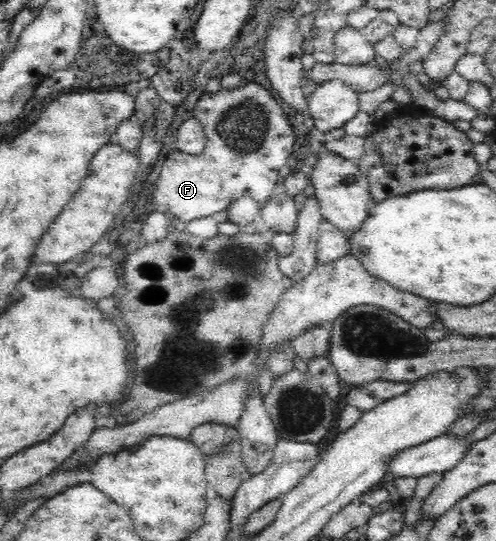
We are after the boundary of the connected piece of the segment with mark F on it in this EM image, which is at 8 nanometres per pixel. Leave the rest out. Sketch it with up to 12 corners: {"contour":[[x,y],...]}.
{"contour":[[253,82],[192,100],[206,146],[175,149],[154,210],[182,224],[264,205],[296,142]]}

